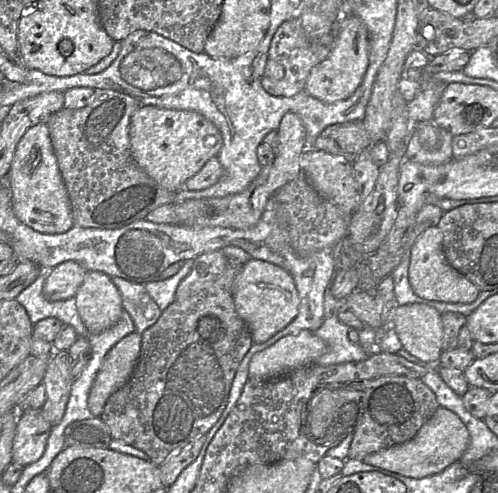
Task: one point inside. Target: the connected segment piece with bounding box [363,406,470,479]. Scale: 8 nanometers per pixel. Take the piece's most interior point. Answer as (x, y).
(442, 440)

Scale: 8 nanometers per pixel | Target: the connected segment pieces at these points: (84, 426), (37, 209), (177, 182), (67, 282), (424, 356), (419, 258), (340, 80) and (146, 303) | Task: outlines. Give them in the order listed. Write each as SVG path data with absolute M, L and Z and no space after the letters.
M100 417L72 422L64 431L66 447L108 448L112 440L110 429Z
M46 124L35 125L22 136L17 144L7 178L12 209L21 222L45 234L61 234L75 225L68 191Z
M141 105L130 122L131 153L136 164L163 188L177 193L211 158L218 155L223 139L218 128L193 111Z
M67 261L48 270L43 294L49 301L75 297L87 270L75 261Z
M425 304L398 305L390 311L389 323L404 350L424 365L438 364L443 353L440 312Z
M436 226L428 227L409 250L409 283L421 298L446 303L468 304L474 302L480 290L446 260L442 248L443 235Z
M342 15L336 22L335 38L327 57L315 66L306 81L304 91L322 102L333 103L351 96L361 84L369 59L369 33L356 16Z
M112 277L122 296L122 305L134 322L135 331L142 334L157 322L162 310L147 293L143 284L130 282L121 277Z

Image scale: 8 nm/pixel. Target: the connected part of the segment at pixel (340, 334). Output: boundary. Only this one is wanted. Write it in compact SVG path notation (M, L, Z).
M332 282L324 295L324 321L314 333L321 338L326 346L326 352L315 363L319 365L360 362L368 354L359 344L352 343L348 338L350 327L342 324L338 318L341 311L346 310L346 299L335 298L331 291Z

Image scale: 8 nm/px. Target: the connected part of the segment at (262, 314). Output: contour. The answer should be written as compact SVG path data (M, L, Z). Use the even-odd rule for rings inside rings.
M258 259L241 267L232 287L238 315L248 325L253 343L263 343L285 328L298 314L299 295L293 277L283 268Z

